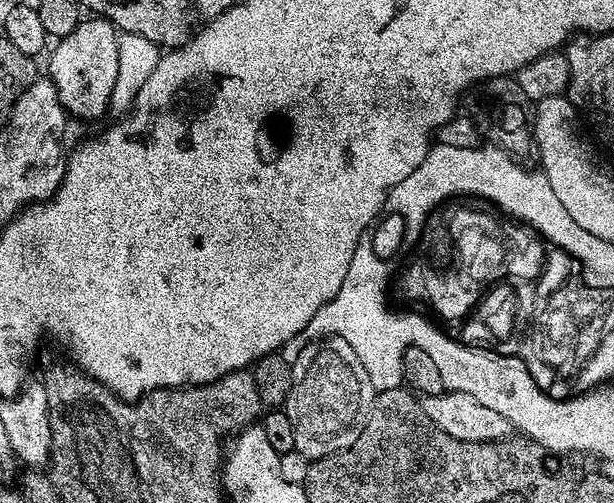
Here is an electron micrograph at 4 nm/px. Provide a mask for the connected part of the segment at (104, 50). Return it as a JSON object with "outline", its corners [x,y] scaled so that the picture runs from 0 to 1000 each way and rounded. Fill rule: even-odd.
{"outline":[[[135,36],[119,68],[94,74],[91,87],[96,89],[81,97],[83,121],[77,127],[75,149],[90,165],[96,199],[121,237],[124,231],[129,239],[161,239],[176,229],[184,163],[191,159],[194,74],[195,66],[179,40]]]}

